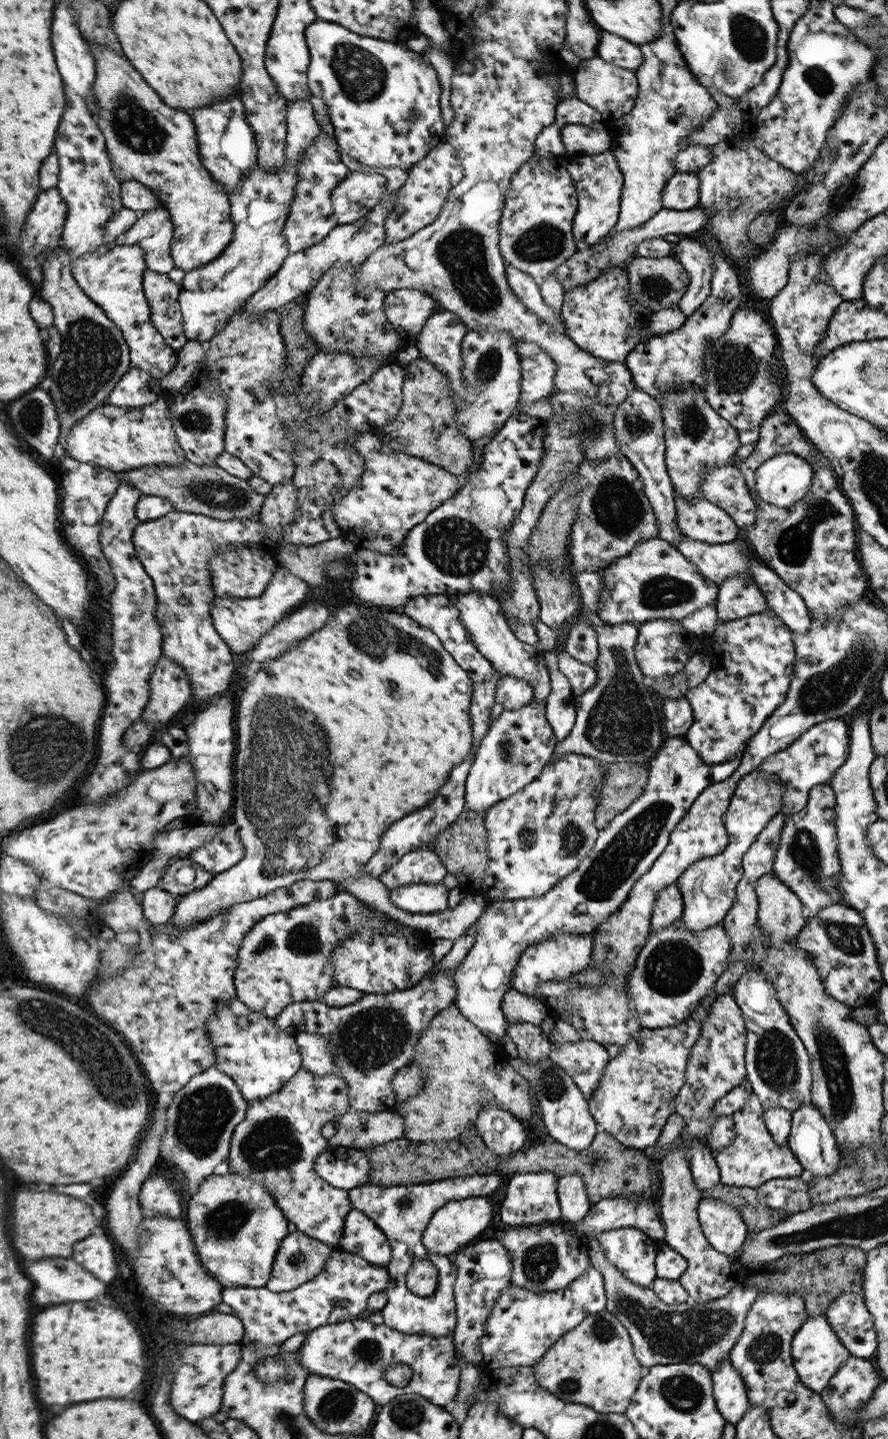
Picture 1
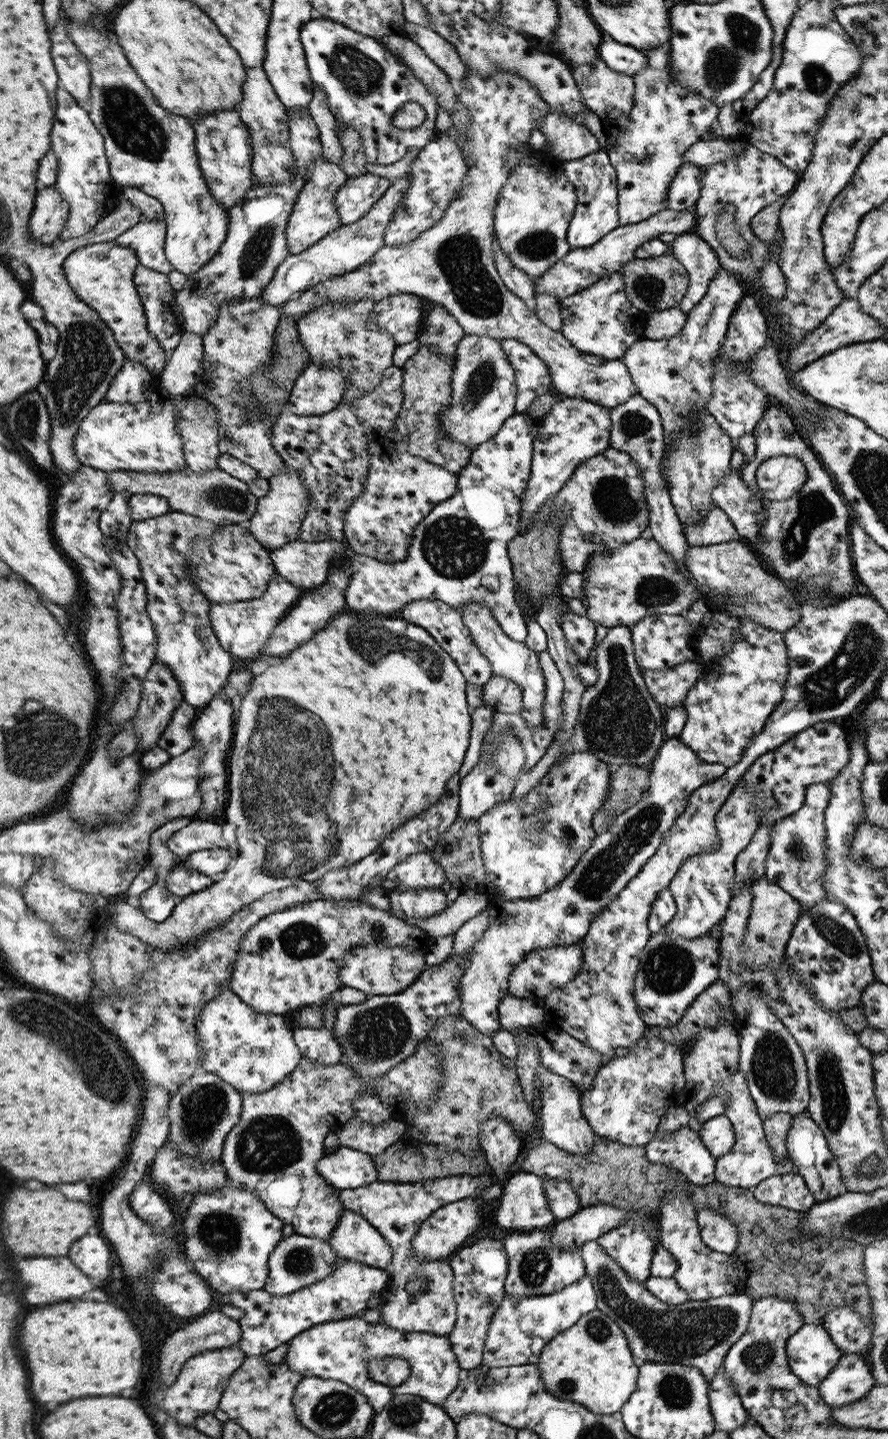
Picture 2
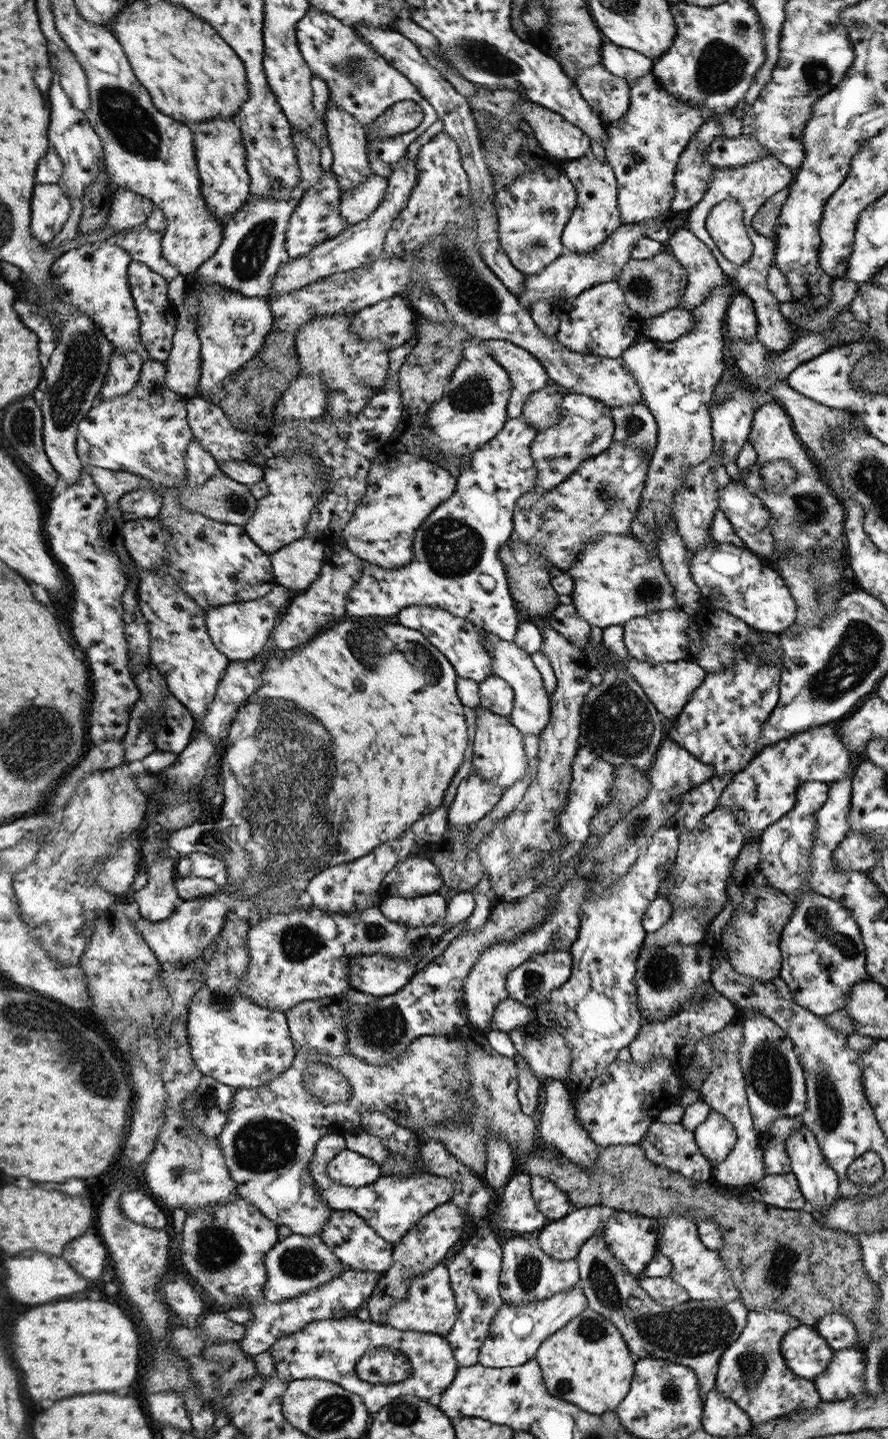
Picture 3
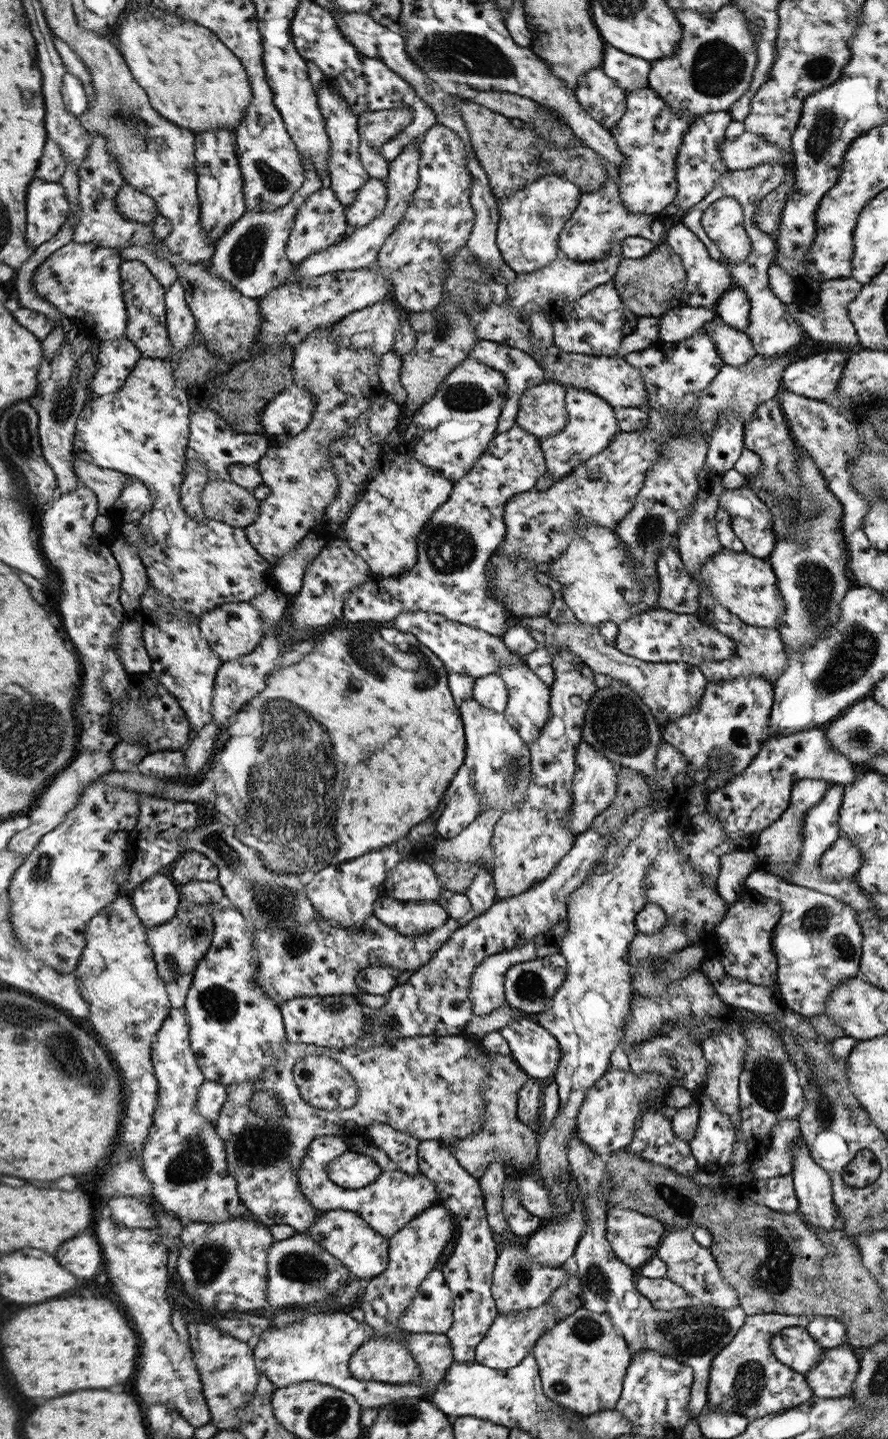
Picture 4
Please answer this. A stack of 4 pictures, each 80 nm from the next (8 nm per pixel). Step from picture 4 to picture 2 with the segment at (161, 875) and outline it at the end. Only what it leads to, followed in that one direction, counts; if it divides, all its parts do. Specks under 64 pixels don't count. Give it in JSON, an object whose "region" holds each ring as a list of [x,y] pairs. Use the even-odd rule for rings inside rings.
{"region":[[[178,817],[172,819],[170,822],[163,824],[160,828],[154,830],[150,837],[150,858],[152,858],[157,866],[164,868],[164,874],[176,861],[176,855],[172,852],[167,845],[168,839],[176,832],[188,826],[191,817]],[[162,877],[140,895],[139,901],[144,916],[154,922],[164,922],[173,913],[174,907],[183,901],[183,897],[172,894]]]}

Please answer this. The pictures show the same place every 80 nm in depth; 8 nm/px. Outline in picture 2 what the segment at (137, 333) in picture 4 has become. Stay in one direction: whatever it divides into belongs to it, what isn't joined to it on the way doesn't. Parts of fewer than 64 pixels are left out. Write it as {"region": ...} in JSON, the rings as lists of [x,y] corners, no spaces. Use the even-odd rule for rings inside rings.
{"region":[[[138,263],[134,269],[134,284],[142,303],[144,314],[147,320],[147,329],[155,339],[159,341],[161,349],[166,356],[170,356],[180,342],[180,336],[185,331],[183,315],[180,312],[179,304],[176,300],[176,294],[172,290],[169,278],[164,273],[150,270],[143,264]]]}

